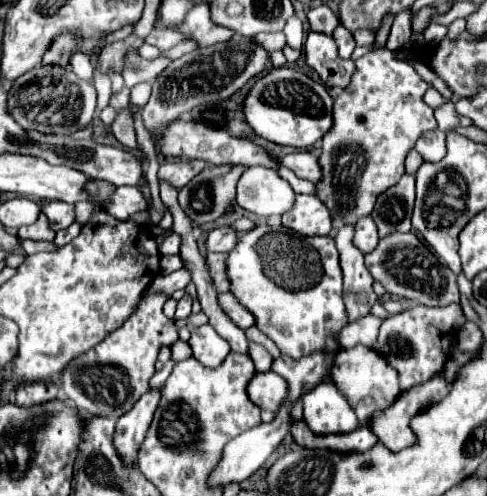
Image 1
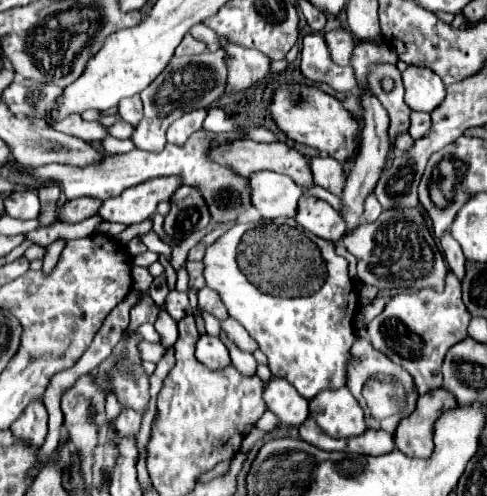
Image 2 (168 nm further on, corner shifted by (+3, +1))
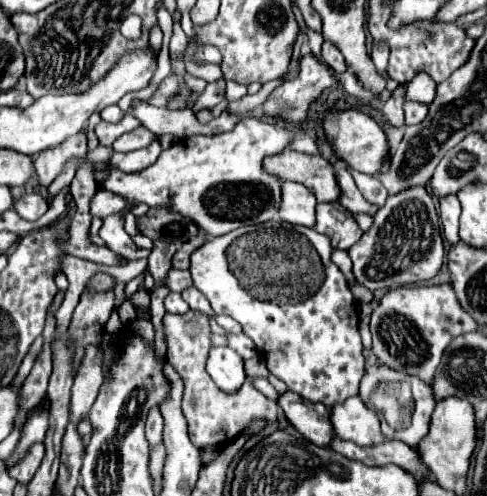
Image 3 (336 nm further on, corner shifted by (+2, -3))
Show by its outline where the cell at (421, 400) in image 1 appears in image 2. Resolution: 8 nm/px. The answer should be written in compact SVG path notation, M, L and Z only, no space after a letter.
M436 388L428 394L418 396L416 410L398 422L394 432L394 444L406 456L414 458L428 458L432 454L432 424L440 416L442 410L454 408L456 398L444 390Z

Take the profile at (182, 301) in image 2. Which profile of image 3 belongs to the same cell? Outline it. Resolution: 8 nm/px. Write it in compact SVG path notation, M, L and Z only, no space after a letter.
M169 292L167 294L167 298L165 298L165 308L167 308L167 312L171 312L171 314L185 314L187 310L189 310L189 306L187 306L187 302L181 298L181 294L177 294L177 292Z

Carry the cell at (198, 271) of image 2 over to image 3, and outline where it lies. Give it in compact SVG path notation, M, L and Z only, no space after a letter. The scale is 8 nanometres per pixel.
M169 270L167 278L165 278L165 286L171 290L171 292L183 292L185 286L193 286L191 282L191 274L189 270Z

